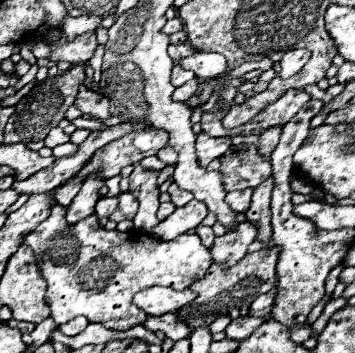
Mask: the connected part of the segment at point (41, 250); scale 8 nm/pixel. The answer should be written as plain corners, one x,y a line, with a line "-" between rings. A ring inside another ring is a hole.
57,203
51,215
35,231
25,235
23,243
37,255
41,275
47,281
45,301
59,325
83,315
91,323
101,323
109,329
131,329
147,319
131,301
137,291
151,285
167,285
183,291
201,279
213,263
209,249
203,247
197,235
185,233
173,241
159,241
139,231
105,231
99,227
95,215
69,225
65,221
65,209

